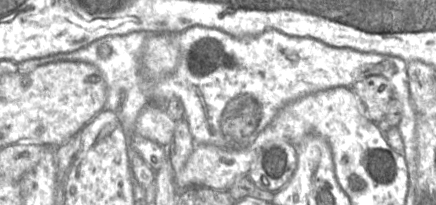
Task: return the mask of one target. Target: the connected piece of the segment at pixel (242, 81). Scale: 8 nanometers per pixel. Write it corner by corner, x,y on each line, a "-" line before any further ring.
193,26
173,34
179,49
176,69
170,75
151,81
143,74
140,66
142,48
149,34
152,33
133,32
127,35
103,37
72,52
19,62
18,70
28,73
40,65
61,61
92,64
101,72
106,83
107,98
104,108
116,113
127,138
134,132
137,117
147,104
163,103
178,98
184,106
184,119
188,123
194,143
210,144
227,150
242,150
250,146
287,103
338,86
351,88
357,81
371,75
381,75
390,82
393,97
401,104
402,114
405,114
405,109
414,110
408,85
408,62
399,57
332,47
313,38
288,36
276,30
267,30
258,36
241,38
219,29

